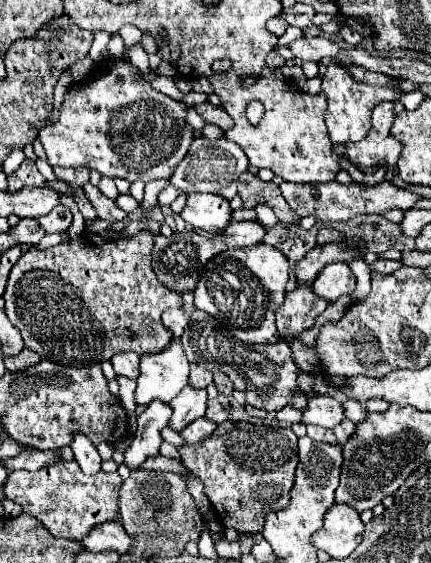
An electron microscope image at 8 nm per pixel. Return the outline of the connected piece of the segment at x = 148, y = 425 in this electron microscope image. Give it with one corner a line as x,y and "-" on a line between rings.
153,401
141,415
137,415
137,433
125,453
125,465
129,469
137,469
147,457
157,455
161,445
161,429
169,425
169,419
171,407
163,401

